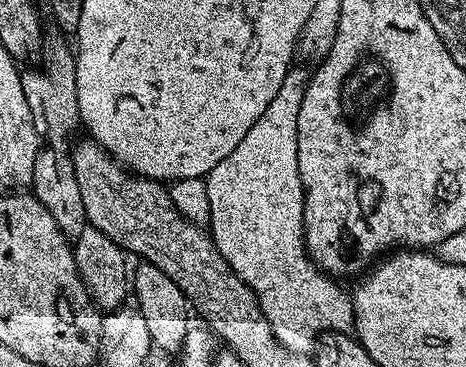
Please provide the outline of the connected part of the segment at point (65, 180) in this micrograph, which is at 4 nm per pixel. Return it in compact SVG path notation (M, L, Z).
M55 43L49 51L49 62L43 69L29 69L21 73L23 95L27 95L27 107L31 107L31 119L35 123L35 131L41 136L41 146L35 155L35 171L33 172L31 192L34 197L39 199L39 203L43 203L43 207L47 207L47 211L51 211L51 219L55 219L55 223L59 223L59 231L63 231L63 235L70 239L76 239L87 228L83 194L79 192L79 179L75 179L71 140L69 141L69 136L76 129L79 129L81 115L77 102L76 66L77 62L72 48Z

